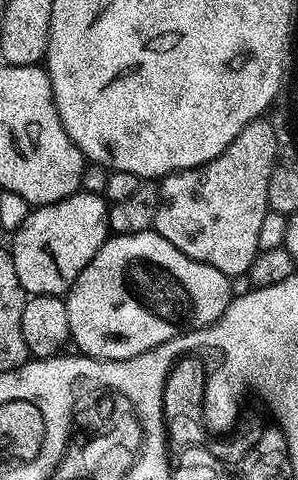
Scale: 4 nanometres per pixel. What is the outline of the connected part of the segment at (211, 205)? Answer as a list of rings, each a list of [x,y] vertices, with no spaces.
[[[267,117],[255,118],[221,154],[210,160],[205,166],[195,170],[182,170],[167,175],[159,183],[160,203],[156,213],[156,233],[161,234],[174,248],[178,248],[186,256],[198,260],[202,264],[210,264],[210,268],[218,268],[218,272],[229,276],[247,274],[250,264],[254,264],[258,248],[258,231],[262,228],[262,220],[269,212],[268,189],[270,176],[278,165],[274,128]]]

